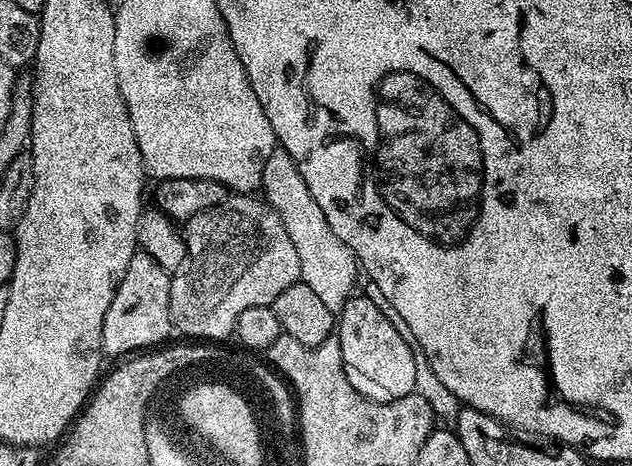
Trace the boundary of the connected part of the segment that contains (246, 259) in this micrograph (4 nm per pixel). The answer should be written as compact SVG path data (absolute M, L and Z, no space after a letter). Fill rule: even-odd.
M234 193L220 205L185 220L186 256L184 265L172 273L170 280L170 321L177 330L179 327L184 334L191 335L191 340L229 340L244 309L252 309L252 305L273 305L288 285L301 280L300 257L296 257L296 245L288 237L284 221L280 221L269 203L254 198L258 197Z

